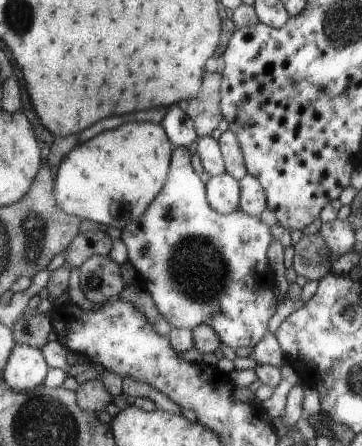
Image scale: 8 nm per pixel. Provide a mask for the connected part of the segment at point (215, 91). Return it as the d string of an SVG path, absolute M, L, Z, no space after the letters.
M206 72L204 85L196 99L182 101L177 106L192 119L199 137L210 135L222 121L220 111L220 87L222 75L218 72Z

